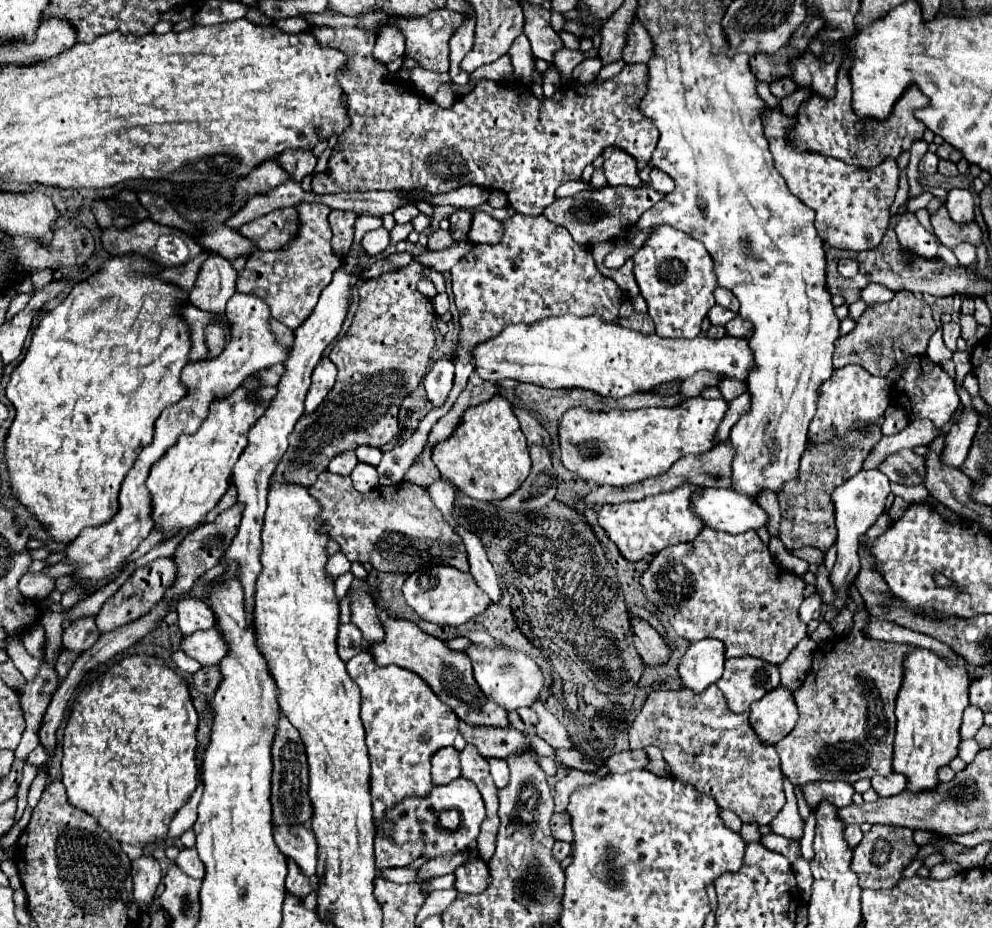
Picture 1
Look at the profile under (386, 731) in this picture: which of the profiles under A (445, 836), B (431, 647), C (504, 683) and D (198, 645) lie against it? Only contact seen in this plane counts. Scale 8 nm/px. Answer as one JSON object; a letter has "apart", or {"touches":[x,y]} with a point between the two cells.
{"A":{"touches":[402,800]},"B":{"touches":[420,677]},"C":"apart","D":"apart"}

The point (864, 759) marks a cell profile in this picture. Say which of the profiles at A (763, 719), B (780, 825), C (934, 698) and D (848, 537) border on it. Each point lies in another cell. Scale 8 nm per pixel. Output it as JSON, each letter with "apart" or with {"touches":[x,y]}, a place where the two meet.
{"A":{"touches":[796,722]},"B":{"touches":[789,780]},"C":{"touches":[895,707]},"D":{"touches":[847,588]}}

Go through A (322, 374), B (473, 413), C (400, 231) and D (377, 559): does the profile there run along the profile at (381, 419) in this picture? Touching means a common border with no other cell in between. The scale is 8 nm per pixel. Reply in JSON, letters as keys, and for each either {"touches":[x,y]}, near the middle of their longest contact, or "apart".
{"A":{"touches":[330,388]},"B":"apart","C":"apart","D":{"touches":[318,476]}}

